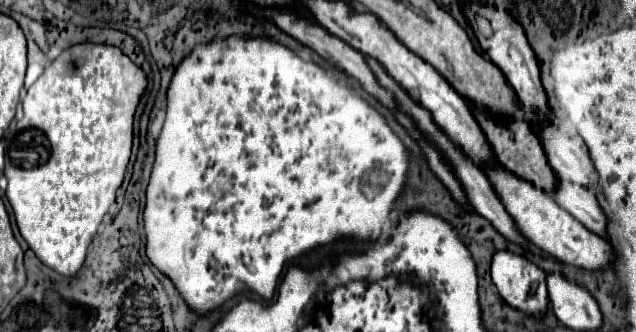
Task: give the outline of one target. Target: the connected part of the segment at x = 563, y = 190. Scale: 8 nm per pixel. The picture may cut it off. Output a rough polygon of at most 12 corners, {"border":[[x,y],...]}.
{"border":[[559,179],[553,199],[589,231],[607,239],[597,197]]}

